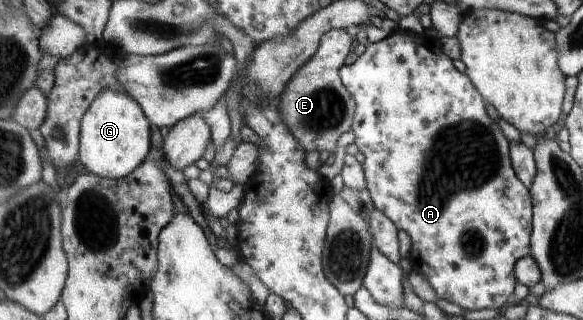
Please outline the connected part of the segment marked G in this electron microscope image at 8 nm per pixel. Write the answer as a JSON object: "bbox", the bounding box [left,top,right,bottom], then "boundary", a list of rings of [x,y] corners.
{"bbox":[78,89,151,180],"boundary":[[[117,89],[100,92],[80,120],[78,158],[87,171],[119,180],[150,158],[151,124],[140,103]]]}

